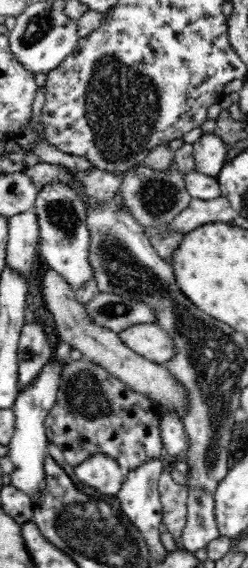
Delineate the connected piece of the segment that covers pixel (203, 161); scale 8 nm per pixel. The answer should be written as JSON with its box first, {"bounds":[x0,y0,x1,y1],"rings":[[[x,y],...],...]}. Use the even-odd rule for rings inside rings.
{"bounds":[192,133,230,177],"rings":[[[203,133],[192,143],[194,149],[195,171],[217,177],[225,162],[225,156],[230,149],[215,134]]]}

